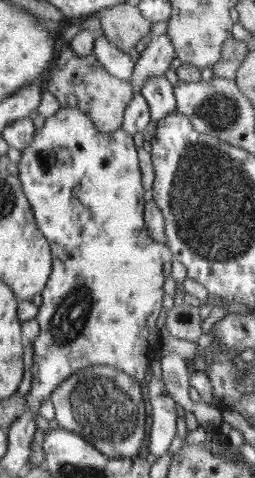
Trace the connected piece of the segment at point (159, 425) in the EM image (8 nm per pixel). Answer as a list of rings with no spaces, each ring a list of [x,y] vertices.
[[[152,377],[147,389],[152,426],[149,447],[145,452],[151,452],[158,458],[171,448],[171,442],[177,438],[179,406],[170,396],[163,378]]]

